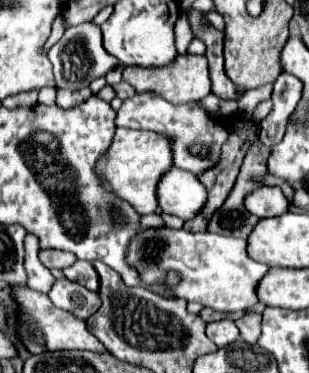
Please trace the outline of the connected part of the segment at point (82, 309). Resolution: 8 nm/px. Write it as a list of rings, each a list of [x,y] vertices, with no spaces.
[[[68,279],[56,281],[54,287],[50,289],[48,297],[58,309],[70,311],[72,315],[76,315],[78,319],[84,319],[84,321],[90,315],[94,315],[94,311],[98,311],[98,307],[100,307],[100,295],[98,293],[90,293],[82,285],[68,281]]]

